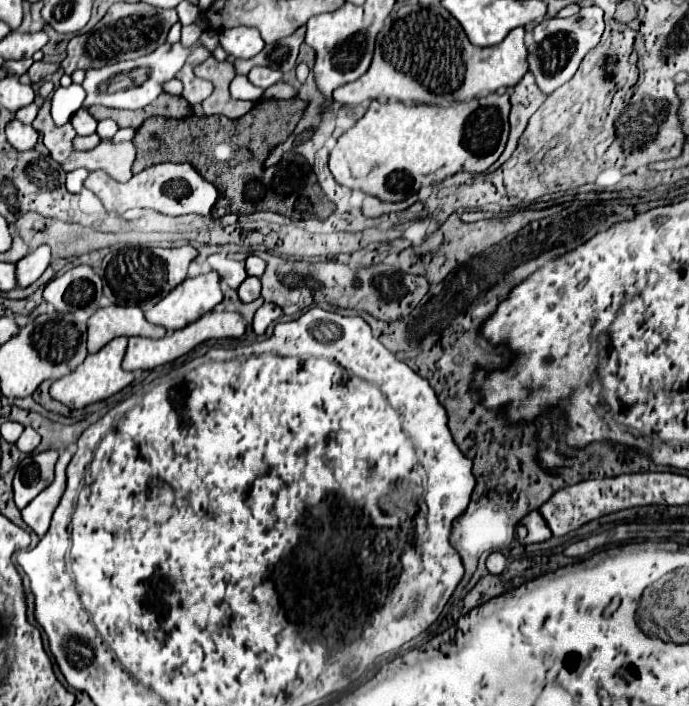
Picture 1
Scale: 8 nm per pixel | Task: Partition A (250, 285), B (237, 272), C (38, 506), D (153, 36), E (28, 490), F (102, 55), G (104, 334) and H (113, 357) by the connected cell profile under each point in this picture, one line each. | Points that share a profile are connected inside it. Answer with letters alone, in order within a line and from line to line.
A
B
C
D F
E
G
H

